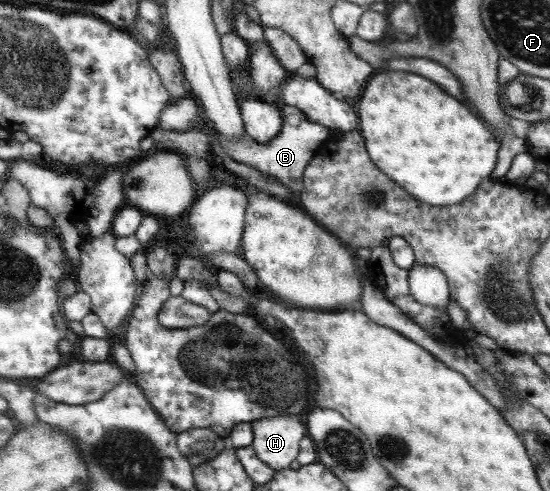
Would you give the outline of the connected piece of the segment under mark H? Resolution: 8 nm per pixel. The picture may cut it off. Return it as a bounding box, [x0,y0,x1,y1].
[250,415,306,471]

